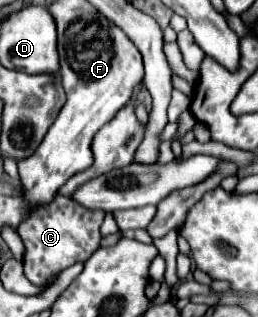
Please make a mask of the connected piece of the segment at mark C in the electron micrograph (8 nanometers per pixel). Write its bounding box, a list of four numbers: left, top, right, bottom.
[17,195,103,287]

